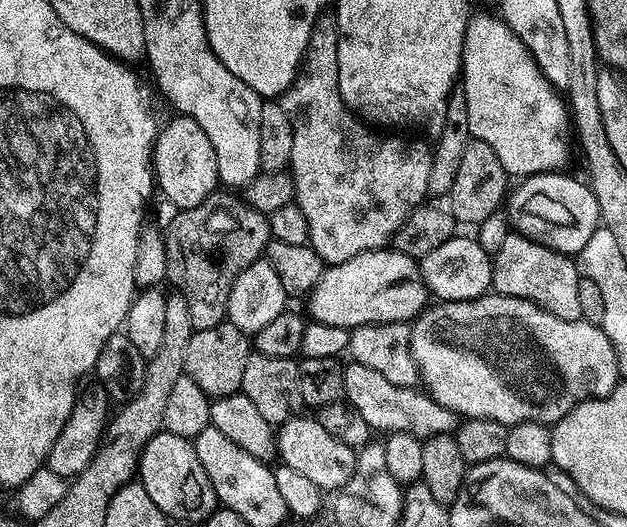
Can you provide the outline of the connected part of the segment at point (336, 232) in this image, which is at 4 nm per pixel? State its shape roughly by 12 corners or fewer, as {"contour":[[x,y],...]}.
{"contour":[[319,17],[280,98],[308,243],[383,248],[431,192],[430,153],[355,117]]}

